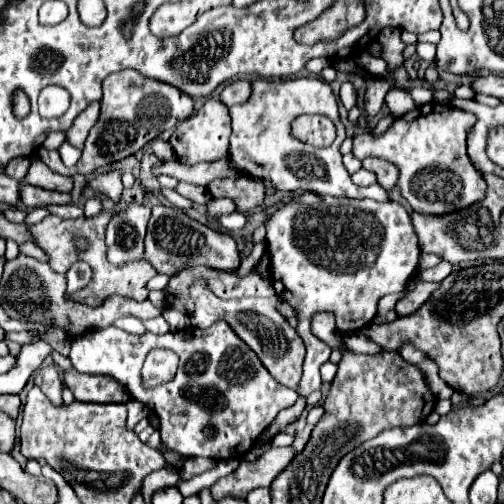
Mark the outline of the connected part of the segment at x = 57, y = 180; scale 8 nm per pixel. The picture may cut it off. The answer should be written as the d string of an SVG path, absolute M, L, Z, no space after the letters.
M30 156L30 168L24 180L20 180L20 184L32 184L44 190L58 190L58 192L72 190L72 178L50 170L38 156Z

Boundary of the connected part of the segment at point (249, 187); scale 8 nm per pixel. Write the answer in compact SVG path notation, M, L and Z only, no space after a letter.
M250 176L242 178L220 178L208 184L208 190L214 198L232 198L236 202L238 212L246 212L258 204L262 204L266 196L266 184L264 180L256 180Z

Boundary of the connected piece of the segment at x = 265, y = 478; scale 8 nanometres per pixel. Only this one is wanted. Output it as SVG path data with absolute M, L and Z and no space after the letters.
M272 448L266 452L260 460L254 464L250 462L240 462L238 470L220 478L212 488L212 496L222 500L222 496L240 496L246 498L246 494L252 488L260 486L270 486L270 482L288 466L288 462L294 458L294 450L288 448Z

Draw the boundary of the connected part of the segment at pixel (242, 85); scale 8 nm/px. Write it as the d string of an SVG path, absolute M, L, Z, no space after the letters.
M234 80L230 82L222 92L220 92L220 100L226 106L234 106L234 104L242 104L244 100L250 98L250 82L248 80Z

